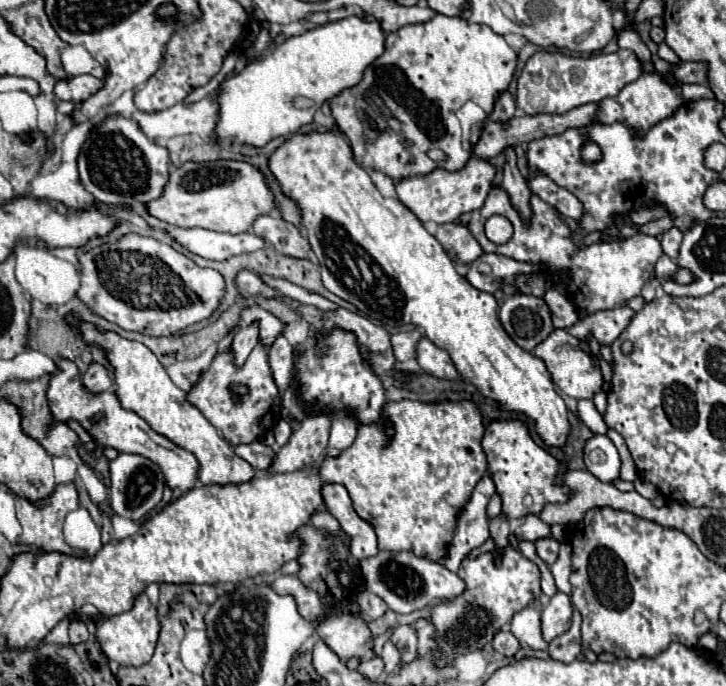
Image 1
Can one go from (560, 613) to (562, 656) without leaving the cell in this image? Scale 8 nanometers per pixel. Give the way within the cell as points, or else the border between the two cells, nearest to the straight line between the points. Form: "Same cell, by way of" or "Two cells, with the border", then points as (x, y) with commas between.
Two cells, with the border (549, 643), (557, 638), (557, 636), (567, 632), (571, 627), (573, 606)

